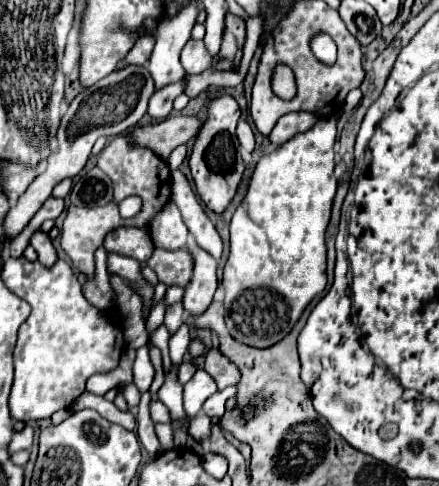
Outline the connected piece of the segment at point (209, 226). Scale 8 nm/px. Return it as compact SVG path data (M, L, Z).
M172 171L172 203L178 205L182 219L190 231L190 235L194 237L194 241L206 249L210 255L220 257L222 255L222 239L214 227L214 223L210 221L210 217L206 215L204 207L198 203L192 187L188 187L190 183L184 181L184 173L180 171Z

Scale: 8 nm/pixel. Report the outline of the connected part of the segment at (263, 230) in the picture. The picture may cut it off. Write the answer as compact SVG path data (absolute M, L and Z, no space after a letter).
M336 115L318 119L318 123L270 155L264 155L248 183L242 203L236 207L230 221L230 257L224 267L224 309L230 335L248 347L272 347L292 331L308 303L326 287L326 227L330 223L332 199L336 195L334 177L334 141L336 141Z

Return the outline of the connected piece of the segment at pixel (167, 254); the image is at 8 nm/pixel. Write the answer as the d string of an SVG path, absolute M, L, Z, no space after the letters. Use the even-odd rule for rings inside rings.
M156 249L148 261L148 267L152 267L158 273L160 281L164 281L166 285L172 285L172 281L176 279L174 285L186 287L190 275L192 275L192 255L186 249L178 249L178 251ZM164 273L170 279L166 279Z

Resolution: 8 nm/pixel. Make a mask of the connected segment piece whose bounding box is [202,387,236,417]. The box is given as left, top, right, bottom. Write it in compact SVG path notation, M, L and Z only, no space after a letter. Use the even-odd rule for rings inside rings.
M226 387L226 389L222 389L222 391L218 391L218 393L214 393L206 403L204 403L204 407L202 407L202 411L208 415L208 417L222 417L224 415L224 411L226 411L226 399L230 399L230 397L234 397L236 395L236 387Z

